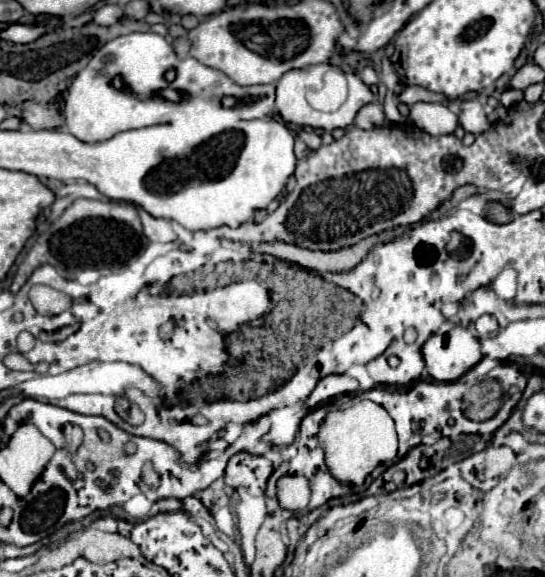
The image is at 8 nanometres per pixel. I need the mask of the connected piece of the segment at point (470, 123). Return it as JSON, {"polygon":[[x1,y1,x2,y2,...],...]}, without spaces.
{"polygon":[[465,99,459,103,459,123,473,135,481,135,491,127,479,99]]}

